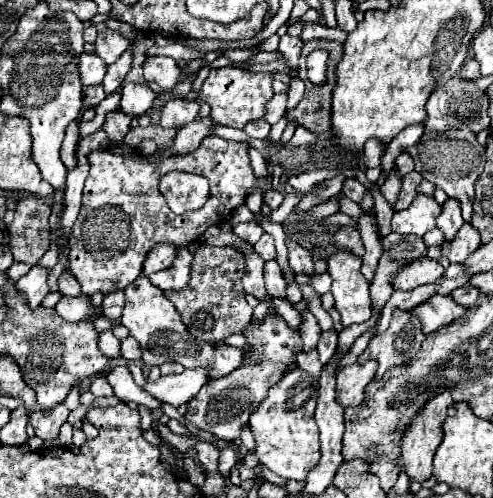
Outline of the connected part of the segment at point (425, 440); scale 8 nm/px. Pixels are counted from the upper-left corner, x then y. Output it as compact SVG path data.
M450 393L436 395L424 405L420 417L408 425L402 441L402 457L406 463L406 475L410 481L426 481L432 477L432 457L444 439L442 423L452 405Z

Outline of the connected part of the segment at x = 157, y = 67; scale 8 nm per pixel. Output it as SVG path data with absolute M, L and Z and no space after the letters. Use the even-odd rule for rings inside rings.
M154 57L142 67L146 81L156 81L162 91L172 91L180 79L180 67L172 57Z

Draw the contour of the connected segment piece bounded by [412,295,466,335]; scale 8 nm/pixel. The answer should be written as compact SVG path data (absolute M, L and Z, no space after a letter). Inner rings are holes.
M434 295L412 311L416 313L416 317L420 317L420 323L422 323L422 329L426 335L434 333L436 329L440 329L444 325L450 325L452 321L456 321L458 317L462 317L466 313L466 309L462 305L458 305L450 295L446 295L446 297Z

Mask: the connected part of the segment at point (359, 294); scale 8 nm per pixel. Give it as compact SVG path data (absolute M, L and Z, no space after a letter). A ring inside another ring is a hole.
M336 251L328 257L328 275L332 277L332 295L342 315L342 325L364 323L372 315L368 281L360 273L360 259L350 251Z

